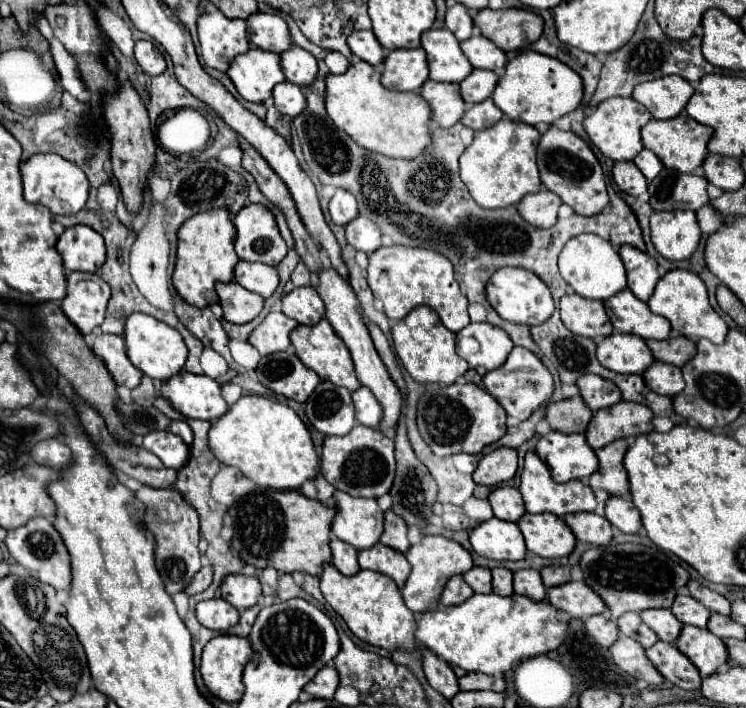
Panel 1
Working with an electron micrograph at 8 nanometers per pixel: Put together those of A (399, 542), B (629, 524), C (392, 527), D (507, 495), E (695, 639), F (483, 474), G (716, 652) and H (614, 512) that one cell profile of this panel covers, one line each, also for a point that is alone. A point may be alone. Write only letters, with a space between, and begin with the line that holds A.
A C
B H
D
E G
F

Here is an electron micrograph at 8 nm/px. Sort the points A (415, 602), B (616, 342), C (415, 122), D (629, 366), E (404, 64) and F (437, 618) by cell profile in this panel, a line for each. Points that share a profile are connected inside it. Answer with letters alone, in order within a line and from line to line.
A
B D
C
E
F

